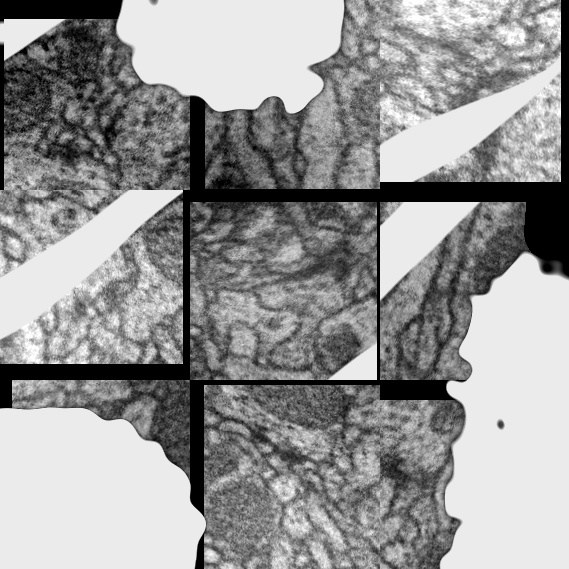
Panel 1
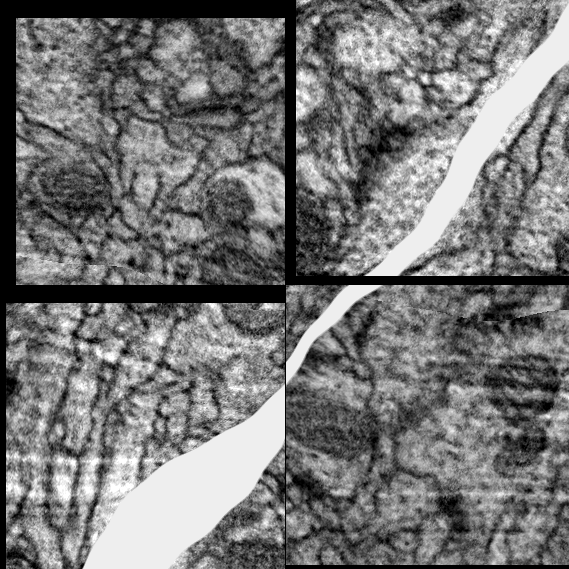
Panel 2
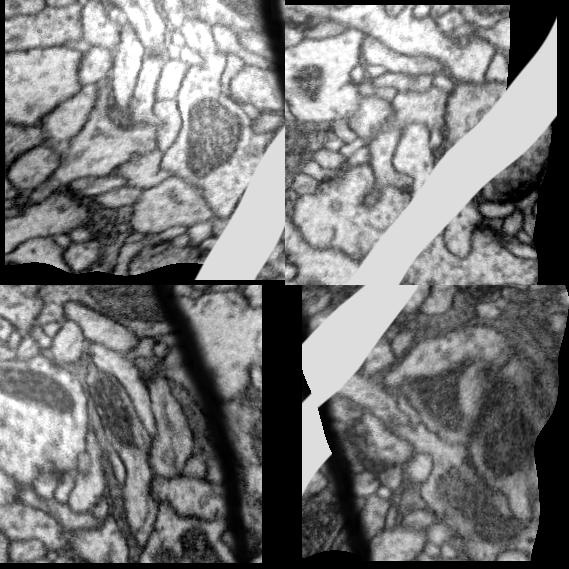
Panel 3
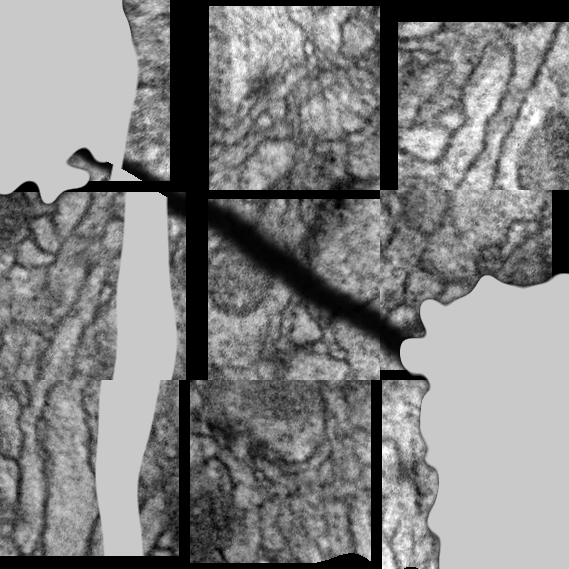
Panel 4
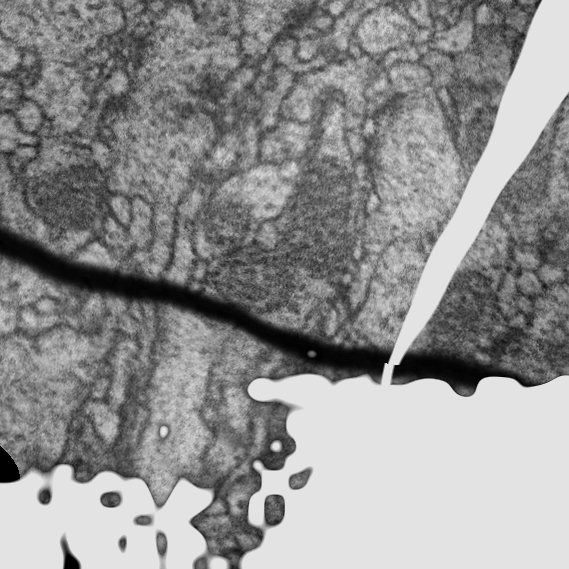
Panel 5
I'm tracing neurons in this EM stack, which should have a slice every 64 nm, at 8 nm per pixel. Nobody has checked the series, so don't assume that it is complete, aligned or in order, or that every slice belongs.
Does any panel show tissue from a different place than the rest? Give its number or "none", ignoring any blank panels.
3

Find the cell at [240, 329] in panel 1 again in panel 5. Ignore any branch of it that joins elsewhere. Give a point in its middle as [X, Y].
[142, 229]

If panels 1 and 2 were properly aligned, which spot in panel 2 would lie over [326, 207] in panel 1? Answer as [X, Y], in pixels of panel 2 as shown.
[235, 44]

